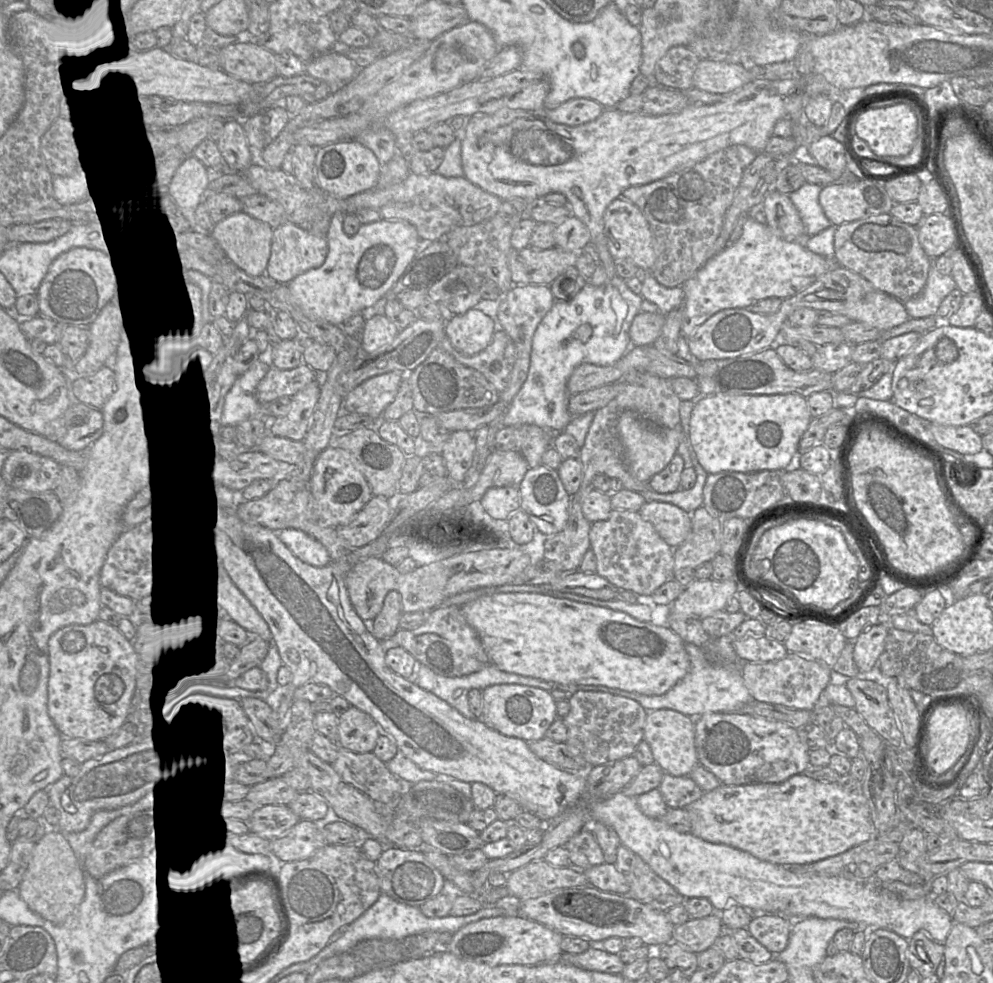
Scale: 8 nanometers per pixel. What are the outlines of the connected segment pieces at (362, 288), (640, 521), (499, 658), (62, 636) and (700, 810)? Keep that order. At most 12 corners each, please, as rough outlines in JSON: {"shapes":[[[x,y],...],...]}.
{"shapes":[[[383,219],[343,230],[323,265],[286,284],[308,318],[335,326],[382,305],[422,241]],[[638,512],[591,524],[596,574],[651,596],[673,549]],[[540,593],[460,607],[489,664],[662,695],[684,641]],[[100,619],[48,641],[48,714],[104,740],[131,718],[128,639]],[[807,773],[720,785],[691,834],[779,865],[875,836],[868,801]]]}

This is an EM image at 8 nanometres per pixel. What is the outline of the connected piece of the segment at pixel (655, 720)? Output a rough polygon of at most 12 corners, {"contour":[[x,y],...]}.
{"contour":[[671,709],[647,712],[643,739],[672,776],[699,764],[695,722]]}

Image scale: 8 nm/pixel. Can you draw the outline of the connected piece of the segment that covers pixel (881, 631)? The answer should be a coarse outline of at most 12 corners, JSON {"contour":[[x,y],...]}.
{"contour":[[889,623],[865,629],[854,641],[861,675],[872,672],[884,650]]}

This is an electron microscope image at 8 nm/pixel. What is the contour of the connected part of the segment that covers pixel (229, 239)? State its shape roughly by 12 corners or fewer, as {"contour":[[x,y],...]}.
{"contour":[[244,212],[211,236],[251,277],[265,274],[273,229]]}

